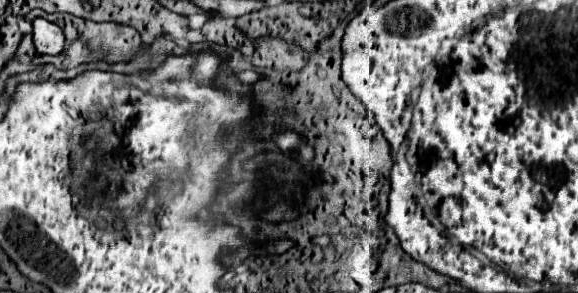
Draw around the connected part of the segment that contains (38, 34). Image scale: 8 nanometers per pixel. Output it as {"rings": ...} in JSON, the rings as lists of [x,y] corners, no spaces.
{"rings":[[[37,18],[33,22],[33,40],[35,40],[37,52],[41,52],[41,54],[51,54],[51,56],[63,54],[65,36],[57,24]]]}

